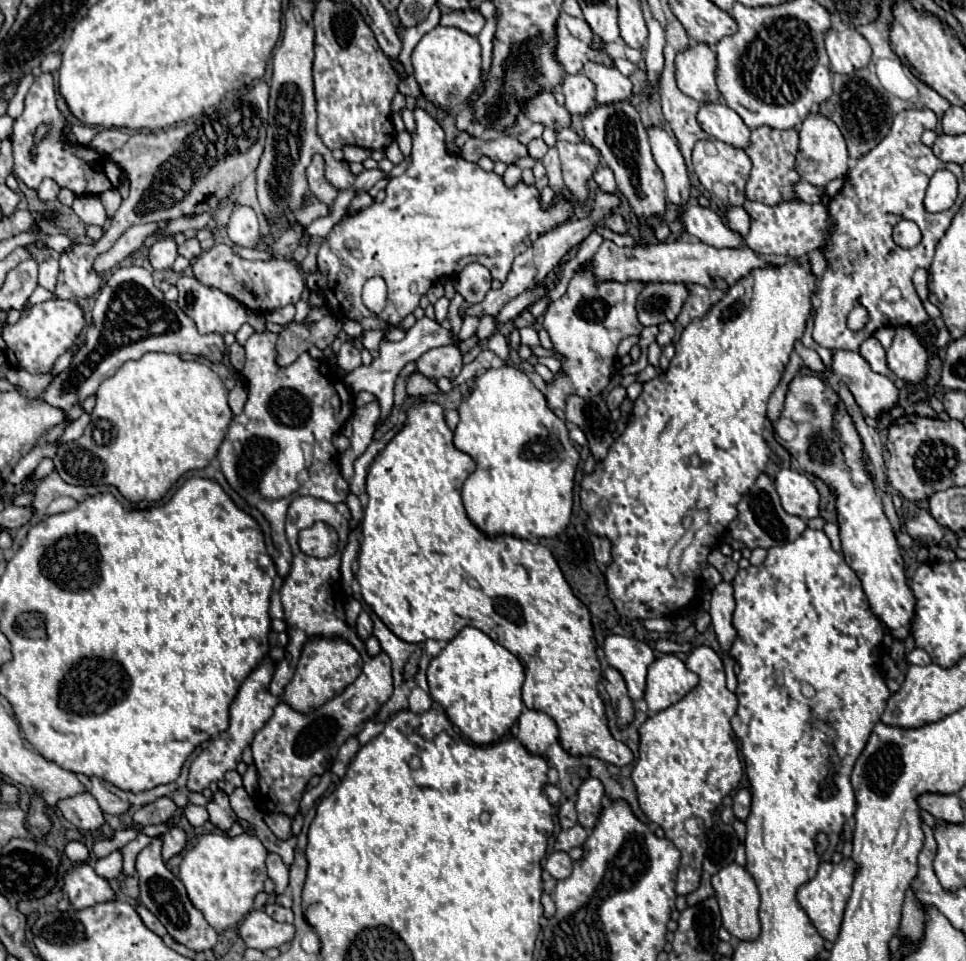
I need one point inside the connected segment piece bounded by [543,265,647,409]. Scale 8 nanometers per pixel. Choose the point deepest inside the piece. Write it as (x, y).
(586, 325)

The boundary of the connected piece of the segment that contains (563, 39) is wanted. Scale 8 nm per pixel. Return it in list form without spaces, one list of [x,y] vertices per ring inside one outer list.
[[[561,13],[561,19],[557,21],[557,59],[561,59],[567,73],[579,73],[587,61],[615,67],[607,53],[607,45],[601,43],[601,49],[595,49],[593,43],[595,33],[585,19]]]

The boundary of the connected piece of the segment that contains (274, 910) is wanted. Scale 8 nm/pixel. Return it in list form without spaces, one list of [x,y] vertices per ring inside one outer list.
[[[267,904],[265,912],[271,915],[277,921],[285,921],[285,923],[293,923],[293,913],[289,909],[277,904]]]

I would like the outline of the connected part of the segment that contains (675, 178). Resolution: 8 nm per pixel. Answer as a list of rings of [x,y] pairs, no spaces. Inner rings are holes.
[[[653,127],[649,129],[649,141],[653,149],[653,159],[665,175],[667,201],[673,203],[675,207],[687,205],[691,201],[691,195],[689,195],[691,183],[687,177],[685,161],[679,151],[677,139],[673,139],[673,135],[669,135],[665,129]]]

